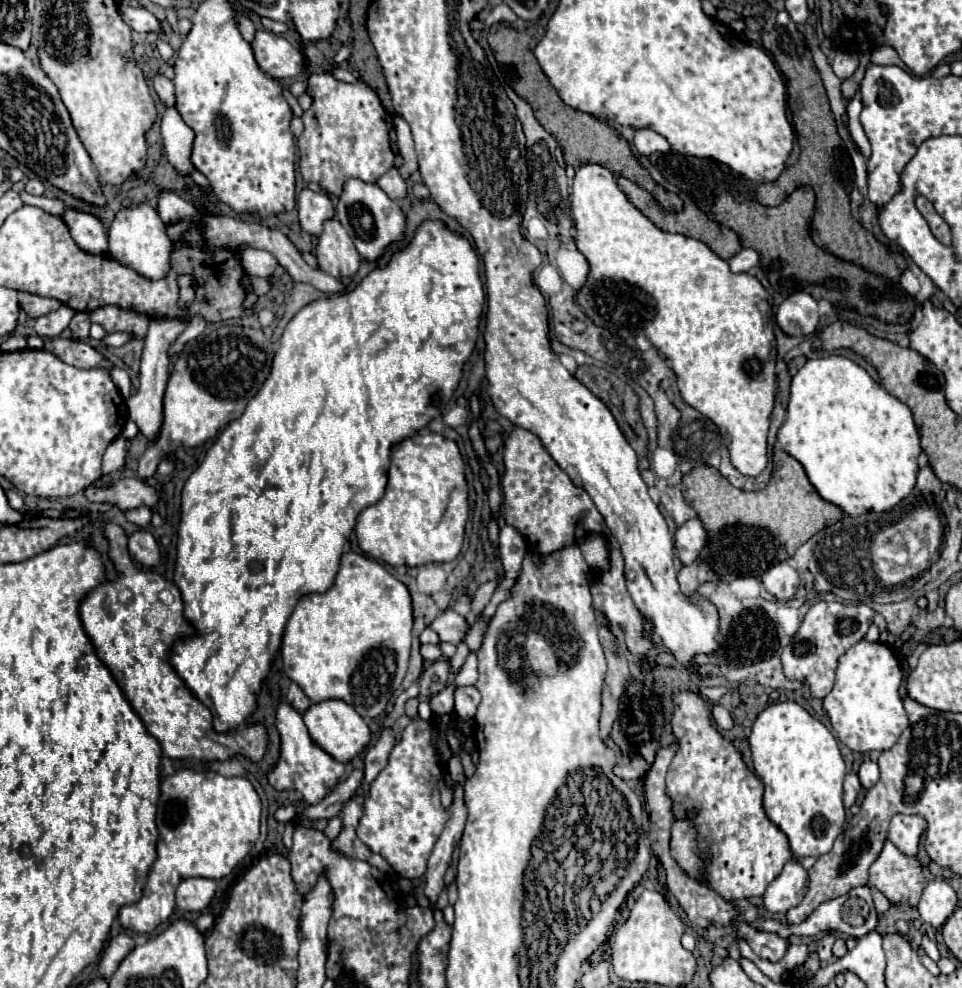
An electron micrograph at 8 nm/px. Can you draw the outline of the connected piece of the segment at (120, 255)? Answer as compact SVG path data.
M142 202L134 208L122 208L116 212L112 226L108 230L108 256L120 260L128 268L140 272L150 280L158 280L164 278L168 272L170 248L172 242L168 240L168 236L164 236L164 222L150 204Z

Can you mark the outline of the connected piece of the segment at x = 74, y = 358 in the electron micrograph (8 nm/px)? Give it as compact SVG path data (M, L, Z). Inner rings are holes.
M46 338L44 340L44 350L52 352L58 356L62 362L72 364L76 368L96 368L104 366L110 368L112 362L98 354L94 346L90 346L84 340L64 340L64 338Z

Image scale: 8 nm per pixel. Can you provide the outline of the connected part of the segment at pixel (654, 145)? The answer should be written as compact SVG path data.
M636 128L634 146L644 156L650 156L654 152L668 152L670 150L668 140L662 134L654 132L652 128Z

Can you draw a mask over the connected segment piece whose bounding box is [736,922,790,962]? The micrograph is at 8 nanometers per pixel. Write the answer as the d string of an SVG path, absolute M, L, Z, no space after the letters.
M740 922L736 926L736 934L738 938L744 938L760 958L766 958L770 962L780 962L786 956L790 946L788 938L782 938L774 932L758 930L750 922Z

